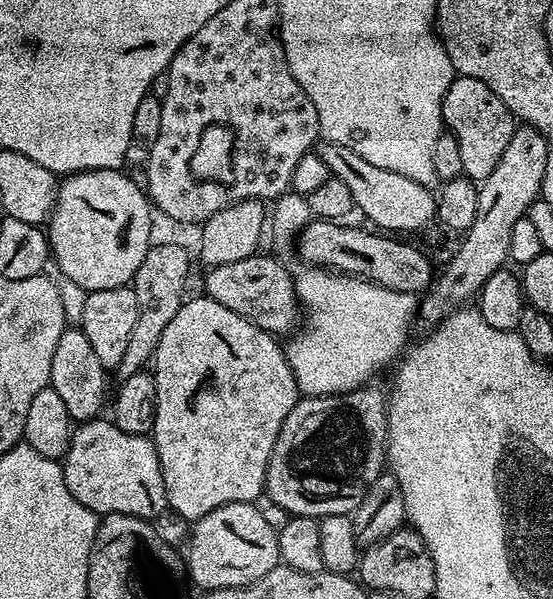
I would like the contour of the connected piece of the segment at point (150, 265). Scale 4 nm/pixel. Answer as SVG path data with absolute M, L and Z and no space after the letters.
M154 243L147 250L147 258L135 270L132 288L135 298L139 298L139 318L135 318L135 331L123 354L123 362L115 370L118 377L124 378L142 371L152 361L155 350L159 346L159 338L165 336L167 325L175 314L179 314L181 305L187 299L185 279L189 276L189 252L181 244Z

